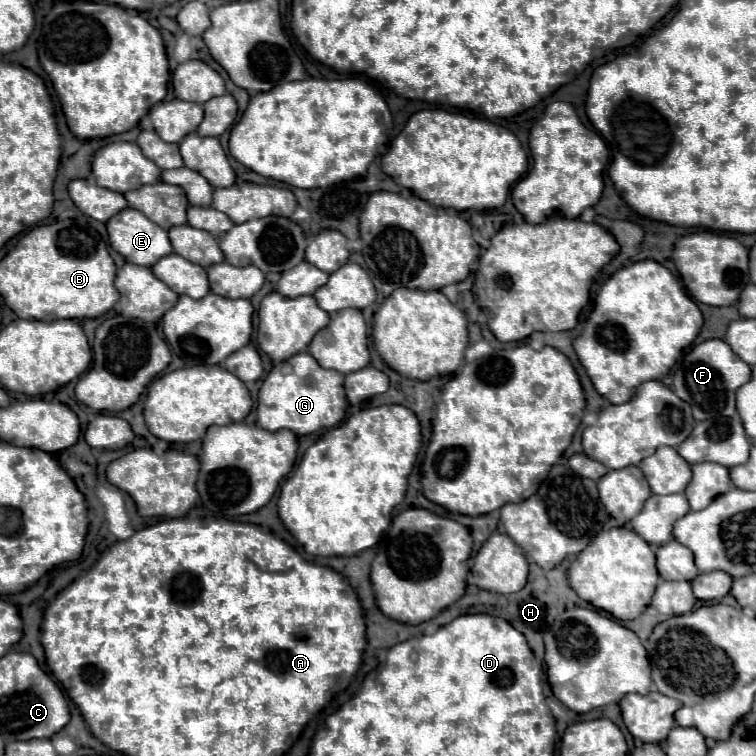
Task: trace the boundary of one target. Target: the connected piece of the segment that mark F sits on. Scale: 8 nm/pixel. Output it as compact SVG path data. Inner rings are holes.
M709 339L695 345L681 361L679 369L675 371L673 391L677 397L687 401L693 409L693 417L697 421L709 417L731 417L735 415L735 391L745 385L751 377L751 367L741 361L731 347L721 339Z

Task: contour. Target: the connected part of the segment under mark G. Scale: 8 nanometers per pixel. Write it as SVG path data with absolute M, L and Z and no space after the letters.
M297 353L265 377L257 399L257 425L267 431L289 429L297 437L329 429L345 419L347 397L343 389L343 373L323 369L307 353Z

